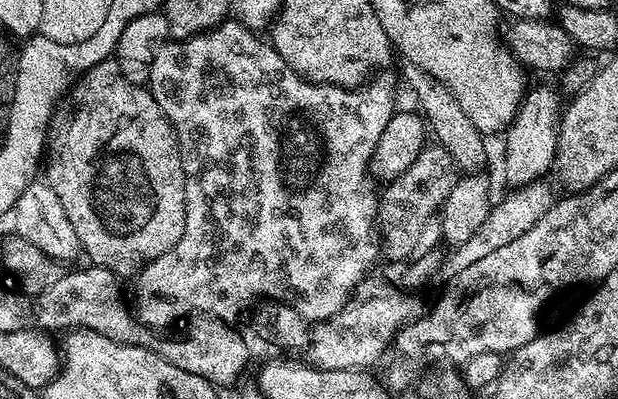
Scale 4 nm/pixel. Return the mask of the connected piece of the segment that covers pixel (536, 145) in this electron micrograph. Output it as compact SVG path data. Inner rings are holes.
M540 84L537 88L529 87L524 93L524 101L520 103L515 118L503 133L504 176L509 180L509 185L533 184L536 180L545 179L548 174L546 172L553 171L560 137L562 96L553 85L552 88L548 84Z

